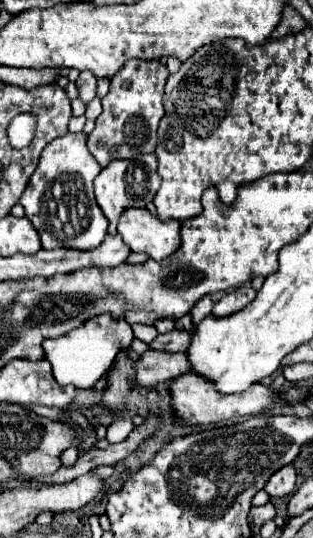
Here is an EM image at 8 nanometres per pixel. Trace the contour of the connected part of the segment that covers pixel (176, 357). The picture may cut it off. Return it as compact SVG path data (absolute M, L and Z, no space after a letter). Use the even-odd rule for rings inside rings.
M145 351L139 361L135 361L137 369L137 385L153 387L163 381L173 381L185 373L191 373L187 353L165 353L165 351Z

